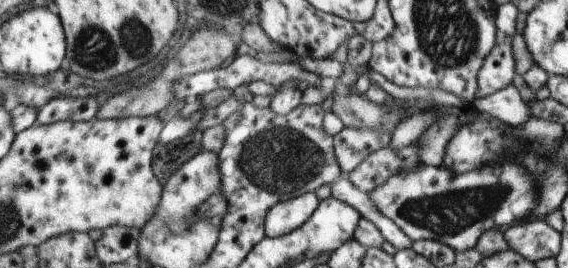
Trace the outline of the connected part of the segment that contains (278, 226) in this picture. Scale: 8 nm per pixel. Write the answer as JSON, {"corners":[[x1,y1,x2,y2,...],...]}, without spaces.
{"corners":[[304,193,298,197,279,201,267,212,263,230,268,238,275,238,298,229,306,223,319,205,315,193]]}

